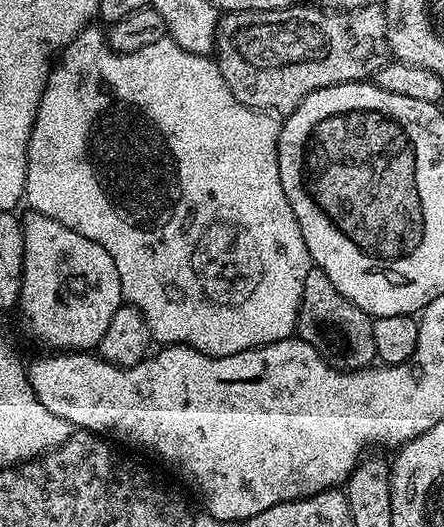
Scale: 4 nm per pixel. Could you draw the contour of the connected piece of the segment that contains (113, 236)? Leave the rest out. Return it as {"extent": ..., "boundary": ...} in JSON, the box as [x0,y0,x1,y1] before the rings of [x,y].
{"extent":[24,25,312,357],"boundary":[[[87,25],[62,50],[46,78],[46,88],[26,150],[24,199],[27,204],[30,202],[29,210],[59,219],[64,225],[88,237],[88,241],[96,241],[100,249],[114,258],[116,273],[120,273],[123,300],[129,306],[142,310],[155,344],[185,345],[212,357],[228,357],[232,353],[244,353],[253,347],[291,338],[298,326],[302,282],[312,264],[296,213],[292,213],[292,205],[288,205],[288,197],[284,197],[284,185],[280,185],[279,120],[267,112],[253,111],[248,105],[236,101],[217,62],[210,55],[188,53],[169,37],[152,45],[144,45],[144,49],[136,49],[132,53],[120,53],[106,44],[103,28],[94,26]]]}

